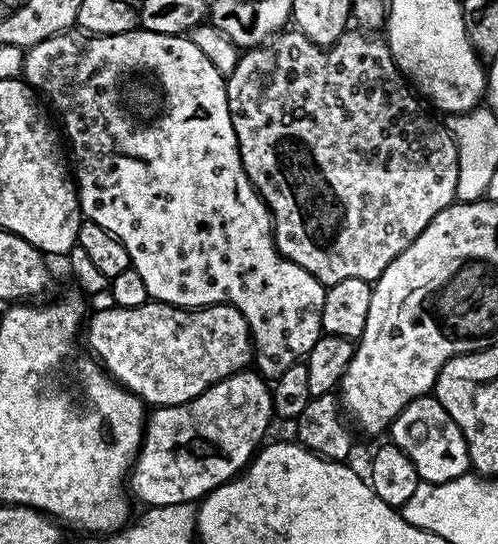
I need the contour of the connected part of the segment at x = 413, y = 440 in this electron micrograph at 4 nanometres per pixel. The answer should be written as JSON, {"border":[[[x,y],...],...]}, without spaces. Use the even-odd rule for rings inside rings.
{"border":[[[425,396],[406,404],[406,408],[402,408],[392,421],[391,434],[391,445],[402,448],[402,452],[410,456],[414,468],[418,468],[421,482],[449,482],[469,473],[472,461],[468,455],[466,436],[462,436],[462,428],[450,420],[450,412],[442,408],[435,396]]]}

